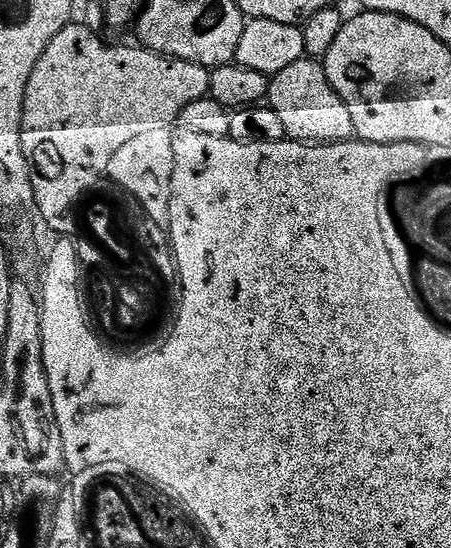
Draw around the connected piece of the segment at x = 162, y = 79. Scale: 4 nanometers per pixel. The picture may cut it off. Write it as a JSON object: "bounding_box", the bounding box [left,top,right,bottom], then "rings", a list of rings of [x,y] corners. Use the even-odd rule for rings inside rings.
{"bounding_box":[21,22,211,237],"rings":[[[72,22],[63,27],[61,34],[57,34],[49,46],[45,46],[45,54],[41,54],[37,66],[33,66],[23,103],[21,150],[29,166],[37,213],[53,231],[59,232],[55,234],[60,237],[76,235],[75,211],[80,207],[76,196],[94,184],[99,168],[107,164],[107,156],[111,156],[127,136],[139,136],[142,132],[164,126],[176,127],[181,110],[185,110],[189,102],[204,99],[209,93],[211,73],[200,64],[174,60],[172,56],[150,52],[142,46],[134,47],[114,48],[93,29]],[[107,104],[115,104],[115,112],[111,112]]]}

